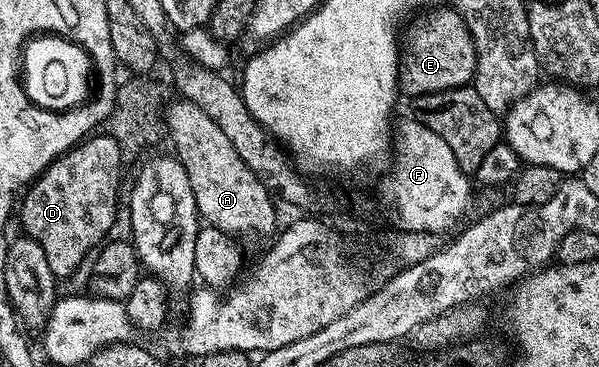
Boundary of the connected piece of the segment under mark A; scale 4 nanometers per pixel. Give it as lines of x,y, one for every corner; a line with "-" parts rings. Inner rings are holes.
175,99
167,109
167,129
175,144
174,156
179,158
189,175
200,218
210,228
220,229
240,242
270,238
276,232
272,194
263,186
261,179
257,179
245,159
237,155
237,150
233,148
233,143
229,143
221,127
217,127
217,123
213,123
213,119
197,107
197,103

